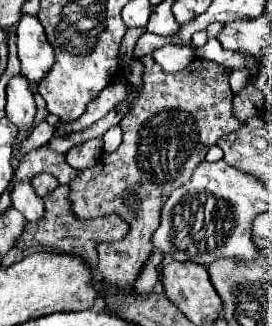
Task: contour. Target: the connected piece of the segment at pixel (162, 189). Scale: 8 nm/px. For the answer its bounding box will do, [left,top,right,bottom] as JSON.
[69,56,241,294]

